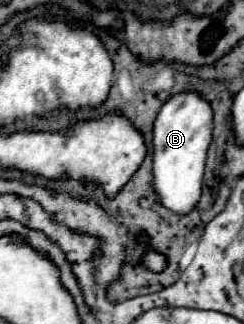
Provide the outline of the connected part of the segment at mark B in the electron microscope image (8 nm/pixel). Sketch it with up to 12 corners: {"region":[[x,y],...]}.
{"region":[[170,97],[154,121],[152,175],[162,207],[202,195],[212,109]]}

